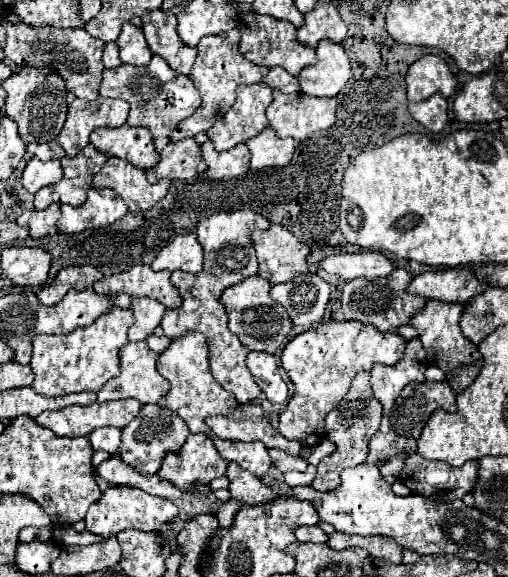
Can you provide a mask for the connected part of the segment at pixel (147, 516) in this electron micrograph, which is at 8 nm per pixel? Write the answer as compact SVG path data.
M110 486L104 490L100 500L88 508L84 522L86 522L88 532L98 534L102 538L108 538L108 536L116 536L120 530L126 530L126 528L156 532L164 522L168 522L176 514L178 514L178 508L166 498L150 496L150 494L136 490L132 486Z

